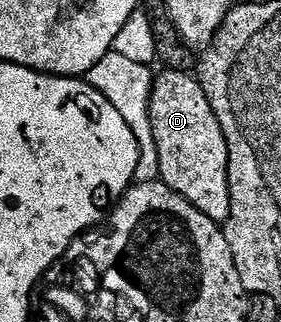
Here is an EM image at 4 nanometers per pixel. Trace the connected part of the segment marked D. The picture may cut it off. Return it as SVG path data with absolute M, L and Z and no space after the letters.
M160 70L151 84L151 124L153 137L157 141L157 157L159 158L159 179L169 185L185 201L193 205L193 209L201 209L205 217L223 225L231 216L231 198L229 197L229 173L227 162L229 153L225 145L225 133L221 133L221 125L213 113L213 105L209 105L209 97L205 97L205 89L201 89L198 78L185 71Z

